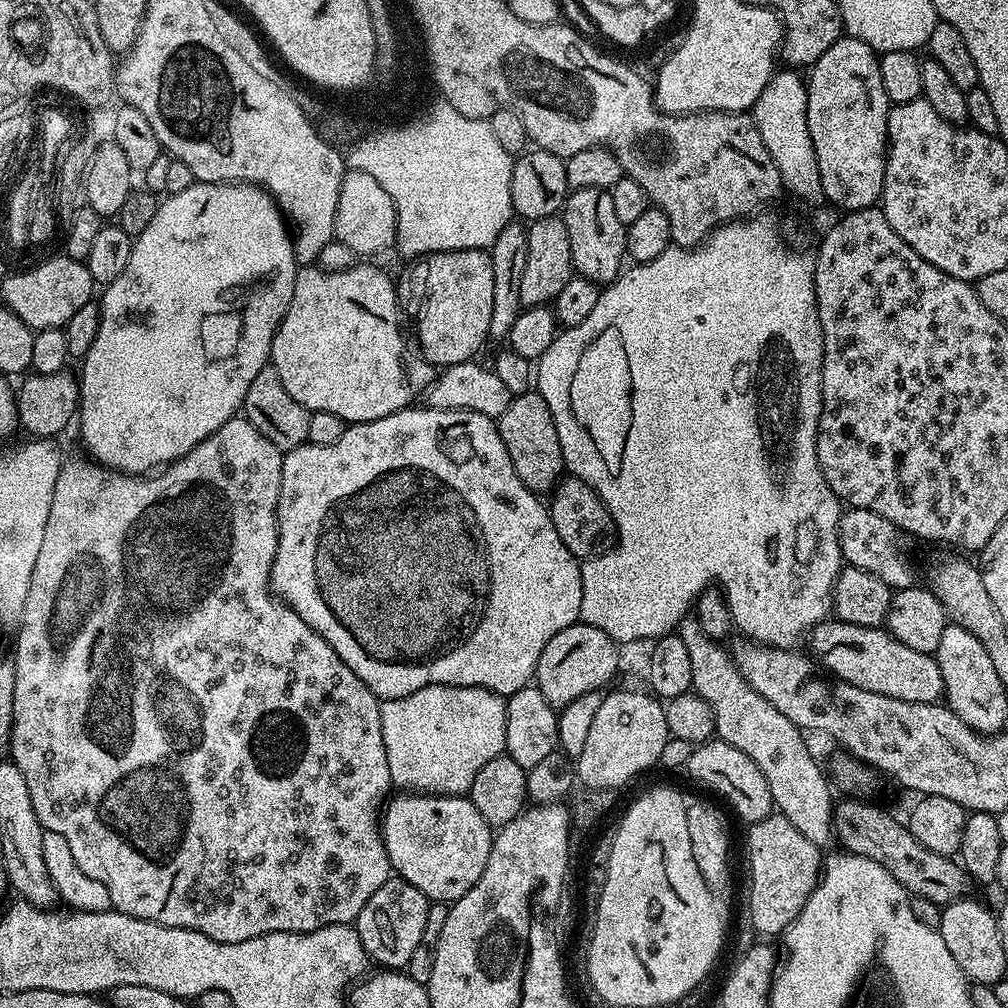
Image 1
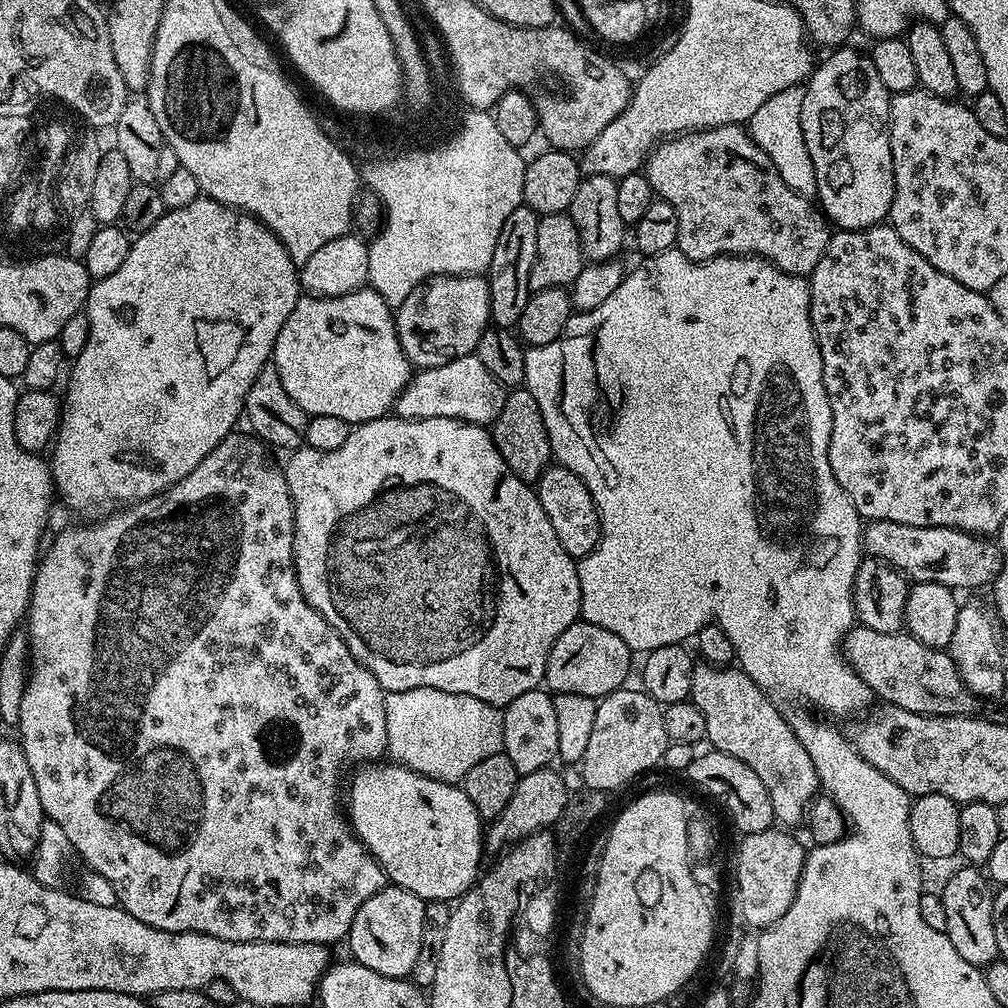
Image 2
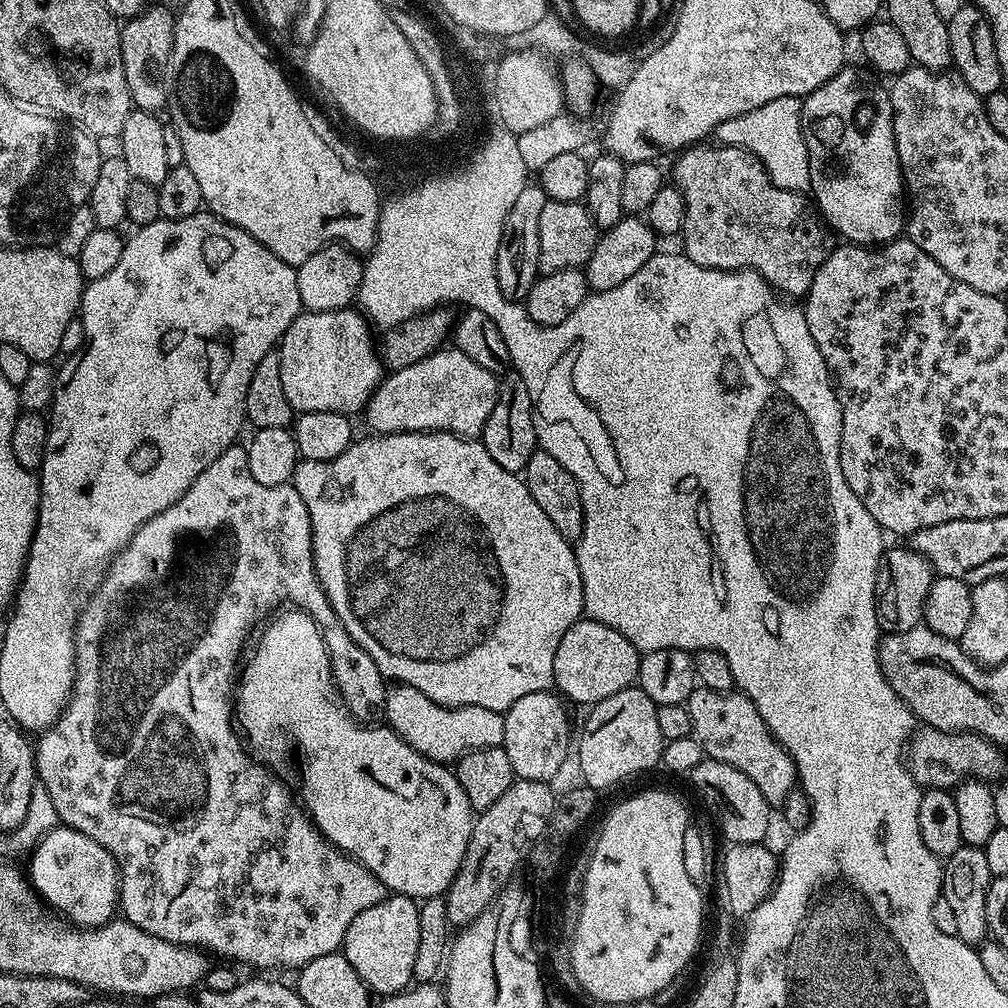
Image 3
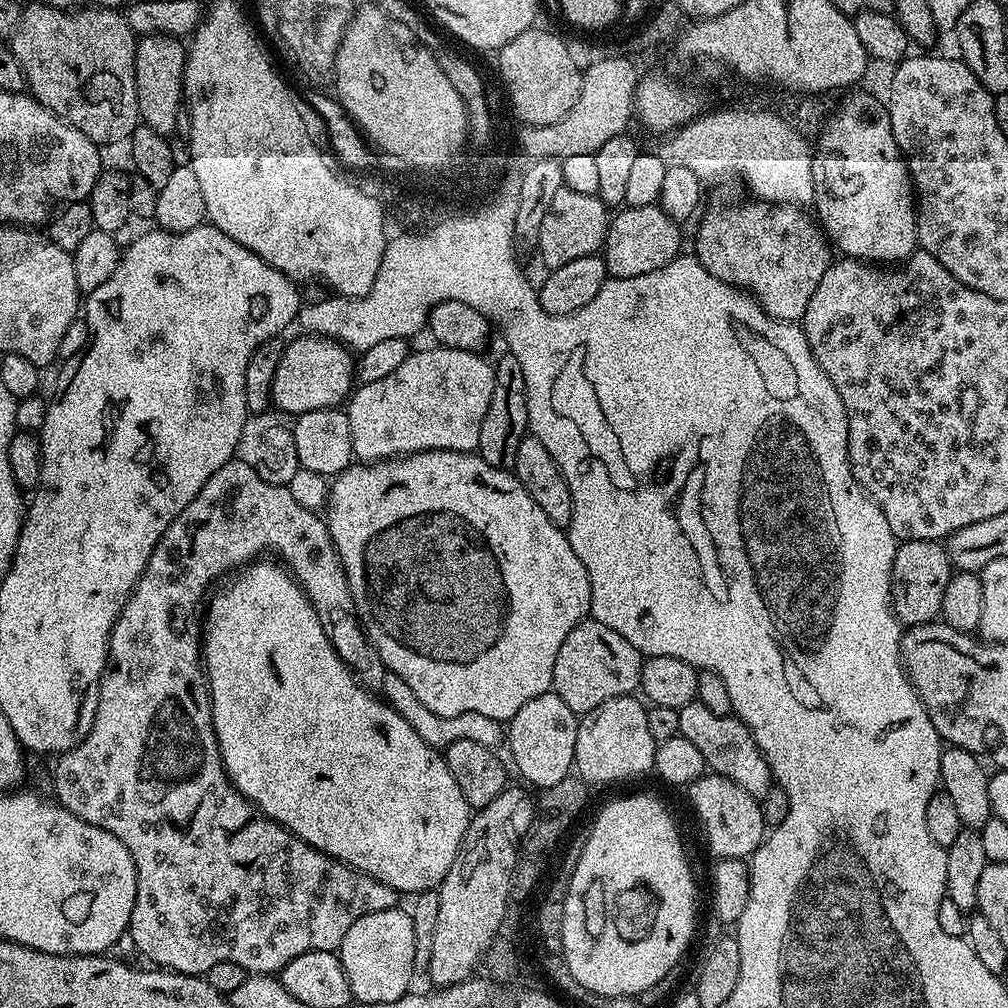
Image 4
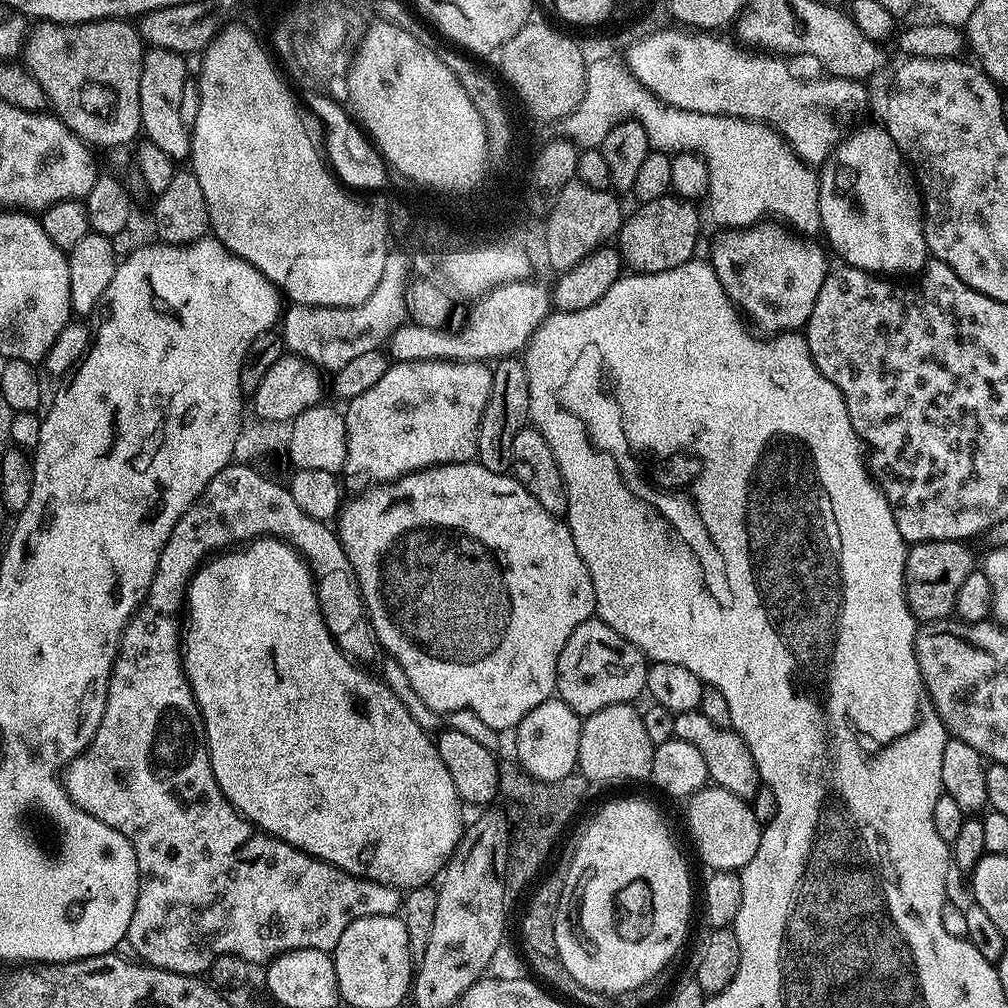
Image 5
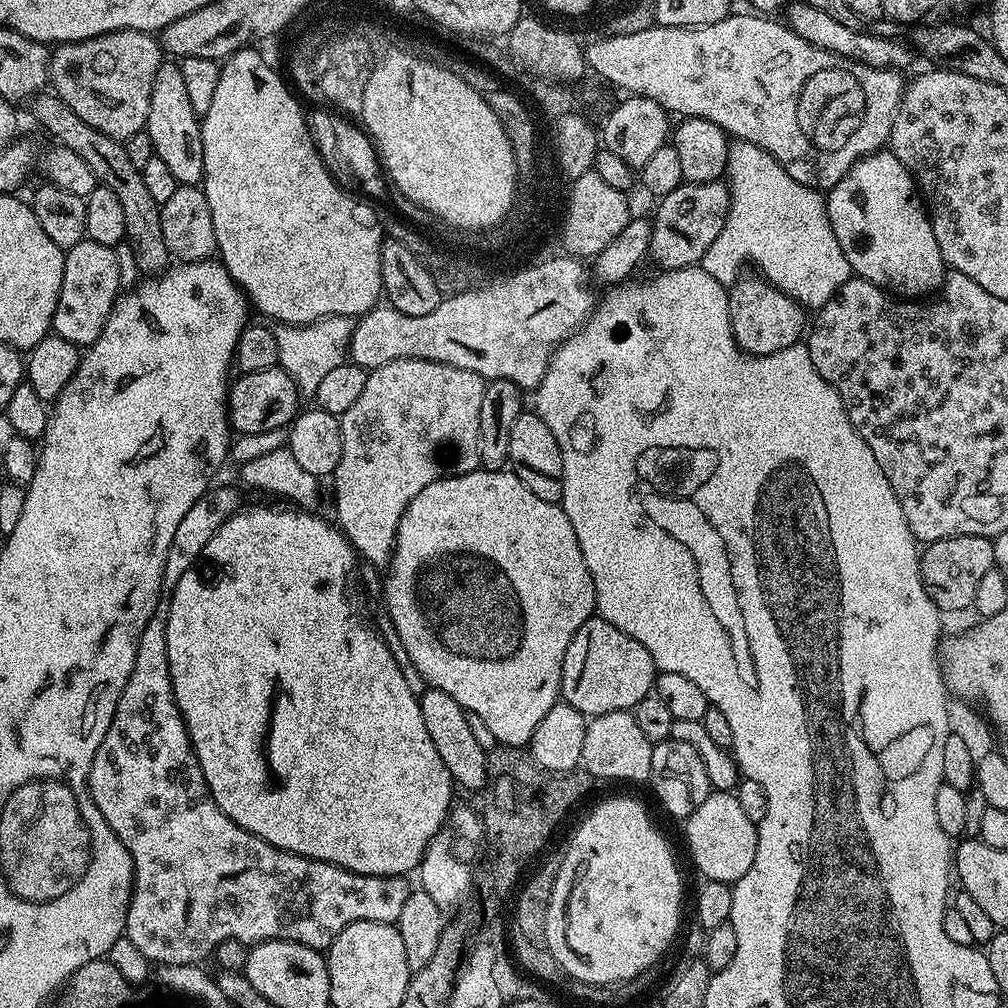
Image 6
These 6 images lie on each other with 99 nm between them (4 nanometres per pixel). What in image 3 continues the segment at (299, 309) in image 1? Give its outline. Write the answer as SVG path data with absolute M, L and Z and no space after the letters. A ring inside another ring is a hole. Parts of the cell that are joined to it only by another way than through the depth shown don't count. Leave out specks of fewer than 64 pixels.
M352 306L332 312L301 311L278 345L282 362L282 390L286 390L286 398L292 409L297 413L318 410L363 413L368 407L368 399L376 393L382 379L382 357L377 341L372 341L371 331L373 329L364 313Z

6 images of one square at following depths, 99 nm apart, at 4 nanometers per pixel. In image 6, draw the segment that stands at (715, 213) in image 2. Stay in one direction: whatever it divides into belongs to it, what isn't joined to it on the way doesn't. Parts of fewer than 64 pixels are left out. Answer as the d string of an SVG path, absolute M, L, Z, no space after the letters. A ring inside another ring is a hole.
M744 274L728 288L728 309L730 326L736 339L736 345L749 356L769 356L786 346L797 343L805 335L805 309L794 298L759 275Z

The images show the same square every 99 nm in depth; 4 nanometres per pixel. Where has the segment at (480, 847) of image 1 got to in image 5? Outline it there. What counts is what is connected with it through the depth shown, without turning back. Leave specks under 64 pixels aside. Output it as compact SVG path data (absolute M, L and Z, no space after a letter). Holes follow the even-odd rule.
M250 540L213 555L196 569L188 582L186 593L186 615L182 620L182 659L188 685L192 687L204 723L204 737L208 743L214 778L222 794L249 825L256 827L257 824L261 833L276 836L282 842L317 856L335 868L379 884L388 884L391 888L407 890L423 884L431 885L437 879L448 857L459 849L460 837L466 831L464 808L455 789L454 779L439 756L435 739L413 718L410 710L406 710L394 690L390 690L390 686L379 675L371 676L367 667L346 655L334 642L330 630L326 630L324 616L320 613L314 573L308 561L287 540Z

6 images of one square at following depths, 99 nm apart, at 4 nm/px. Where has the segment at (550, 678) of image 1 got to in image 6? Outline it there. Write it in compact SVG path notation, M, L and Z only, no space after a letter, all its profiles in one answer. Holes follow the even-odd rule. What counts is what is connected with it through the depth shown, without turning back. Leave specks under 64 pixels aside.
M593 615L591 620L582 622L578 634L566 646L566 658L562 662L562 682L560 695L563 703L574 706L586 718L610 714L611 712L626 712L636 707L642 698L646 698L653 691L658 669L650 658L646 646L638 646L634 638L622 634L618 626L610 626L600 615Z

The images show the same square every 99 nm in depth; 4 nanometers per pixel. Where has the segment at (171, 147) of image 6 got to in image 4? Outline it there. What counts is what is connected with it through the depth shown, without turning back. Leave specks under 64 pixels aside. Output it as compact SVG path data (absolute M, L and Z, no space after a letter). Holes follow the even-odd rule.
M142 36L136 41L134 78L138 94L138 110L143 127L166 137L173 135L176 123L182 120L184 100L184 58L186 44L175 36Z

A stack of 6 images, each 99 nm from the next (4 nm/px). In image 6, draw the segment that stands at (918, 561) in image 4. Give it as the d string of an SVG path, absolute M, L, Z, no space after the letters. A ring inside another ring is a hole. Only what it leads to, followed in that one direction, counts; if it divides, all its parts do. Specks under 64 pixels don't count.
M951 536L931 541L925 548L928 549L920 552L920 581L926 594L940 607L941 613L971 609L978 581L996 562L992 540L987 536Z

